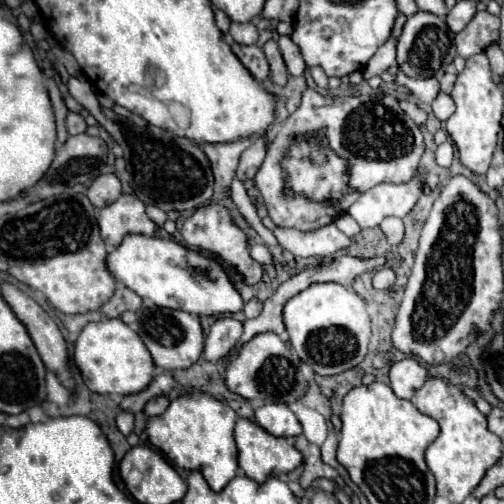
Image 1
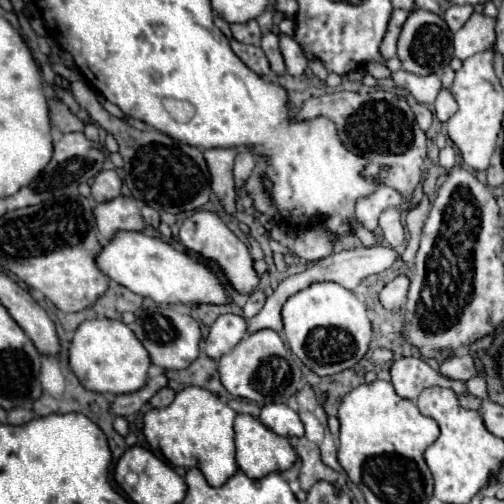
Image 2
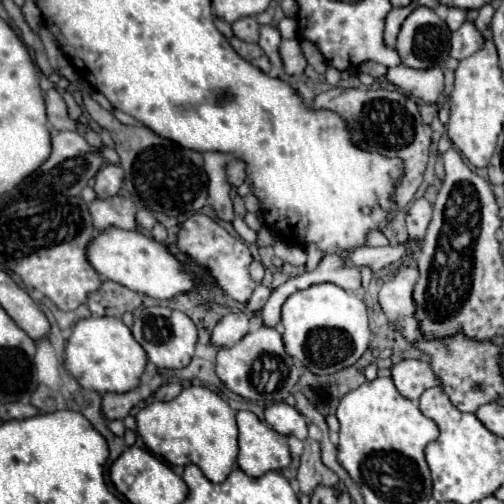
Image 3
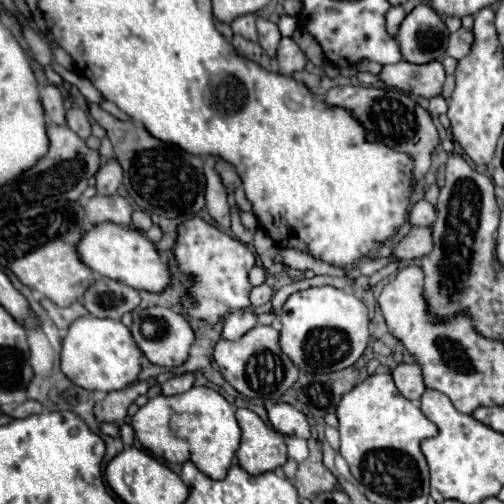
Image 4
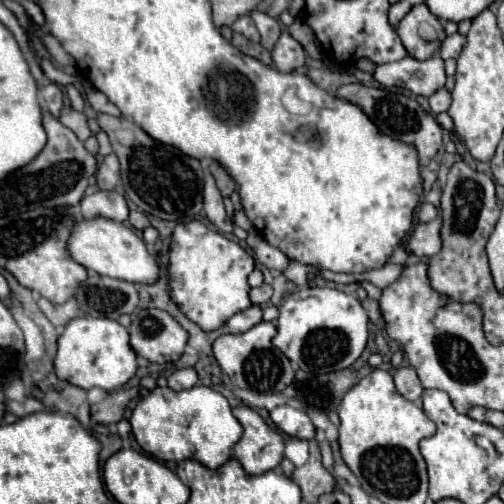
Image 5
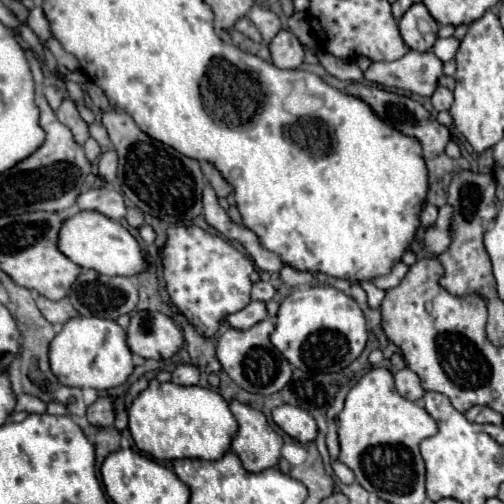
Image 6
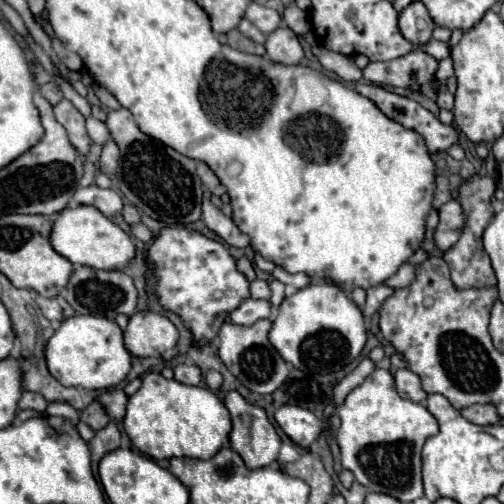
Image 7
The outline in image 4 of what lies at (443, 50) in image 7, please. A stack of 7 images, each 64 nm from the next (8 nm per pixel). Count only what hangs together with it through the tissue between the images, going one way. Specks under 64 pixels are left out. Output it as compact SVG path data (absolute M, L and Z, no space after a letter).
M460 28L454 34L450 34L446 54L452 56L452 58L456 58L456 60L460 60L460 58L464 58L468 54L470 46L472 46L472 32Z

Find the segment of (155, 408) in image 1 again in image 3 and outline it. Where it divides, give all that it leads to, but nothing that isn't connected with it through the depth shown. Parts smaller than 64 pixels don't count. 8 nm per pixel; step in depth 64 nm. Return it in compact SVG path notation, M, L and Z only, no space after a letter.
M168 382L168 384L162 384L154 396L156 396L156 400L172 400L182 392L182 388L184 386L180 382Z

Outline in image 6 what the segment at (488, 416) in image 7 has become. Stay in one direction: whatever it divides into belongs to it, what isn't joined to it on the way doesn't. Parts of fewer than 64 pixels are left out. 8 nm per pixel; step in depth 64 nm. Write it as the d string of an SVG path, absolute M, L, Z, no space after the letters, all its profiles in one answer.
M472 406L470 410L464 412L464 416L476 424L496 424L496 426L502 424L502 416L488 406Z

